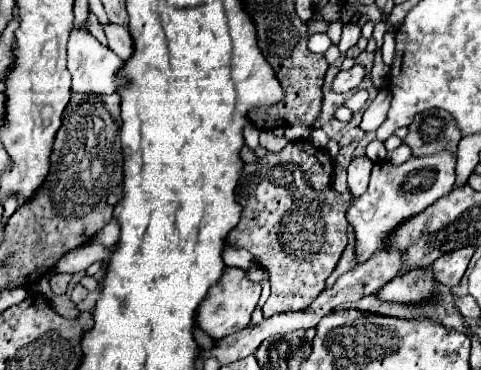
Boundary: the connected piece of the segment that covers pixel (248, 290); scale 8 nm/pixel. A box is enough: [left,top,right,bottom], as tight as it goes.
[195,266,261,340]

